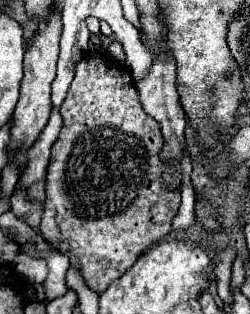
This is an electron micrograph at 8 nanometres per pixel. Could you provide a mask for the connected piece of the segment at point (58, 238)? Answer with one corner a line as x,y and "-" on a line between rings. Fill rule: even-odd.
86,53
76,63
76,73
68,95
60,105
60,115
64,125
52,147
46,175
46,207
54,209
56,215
44,217
40,231
42,237
56,251
66,255
70,265
82,273
86,285
94,293
102,293
114,279
132,267
142,251
172,231
172,219
180,207
180,191
168,191
168,187
164,187
164,161
160,159
164,137
160,135
156,119
144,113
128,67
110,61
106,55

